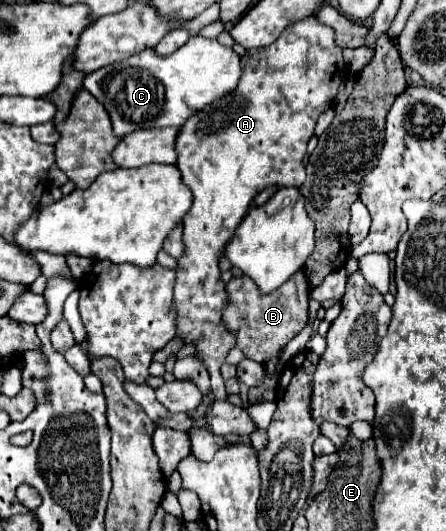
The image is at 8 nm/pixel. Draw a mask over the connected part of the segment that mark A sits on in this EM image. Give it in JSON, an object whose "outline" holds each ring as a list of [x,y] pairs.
{"outline":[[[315,16],[305,18],[305,20],[301,20],[301,22],[295,22],[295,24],[287,26],[287,30],[283,30],[283,34],[279,36],[279,40],[273,42],[273,44],[269,44],[267,48],[249,50],[247,56],[243,56],[243,76],[241,76],[241,80],[239,80],[237,90],[235,90],[233,94],[225,96],[223,100],[217,100],[217,102],[213,102],[211,106],[203,108],[203,110],[197,112],[193,118],[189,118],[189,120],[183,124],[183,128],[181,128],[181,134],[177,136],[177,144],[175,144],[177,156],[179,156],[177,168],[179,168],[179,172],[181,172],[183,184],[189,186],[189,190],[193,192],[193,206],[191,206],[191,210],[189,210],[189,212],[185,214],[185,218],[183,218],[183,226],[185,226],[185,230],[183,230],[183,244],[185,244],[185,250],[183,250],[183,258],[177,260],[177,268],[175,268],[175,272],[177,272],[177,282],[175,282],[174,285],[173,296],[173,310],[175,310],[175,314],[177,314],[177,322],[175,322],[177,332],[175,332],[175,336],[179,336],[179,338],[183,340],[183,344],[193,344],[193,346],[197,348],[197,358],[199,358],[199,360],[203,362],[203,366],[207,368],[207,372],[209,372],[209,376],[211,376],[213,394],[215,394],[215,398],[219,398],[219,400],[227,398],[225,380],[221,378],[221,366],[223,366],[223,362],[225,362],[227,352],[229,352],[231,348],[235,348],[235,336],[223,326],[223,310],[225,310],[225,306],[227,306],[227,302],[229,302],[229,296],[227,296],[227,292],[225,292],[225,282],[221,280],[219,258],[225,254],[225,246],[227,246],[227,242],[233,238],[235,228],[237,228],[239,222],[243,220],[243,216],[245,216],[245,212],[247,212],[247,208],[249,208],[253,196],[257,196],[257,194],[259,194],[261,190],[265,190],[267,186],[301,186],[301,184],[303,184],[303,178],[305,178],[303,156],[305,156],[305,152],[307,152],[307,142],[309,142],[309,138],[313,136],[313,130],[315,130],[315,124],[317,124],[319,114],[325,112],[325,108],[327,108],[327,106],[333,102],[333,98],[337,96],[339,84],[341,84],[341,80],[345,79],[346,73],[347,66],[345,66],[345,62],[343,62],[343,52],[341,52],[341,48],[335,44],[333,30],[331,30],[329,26],[319,24]]]}

